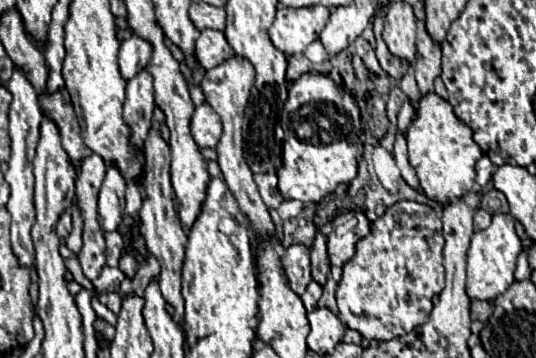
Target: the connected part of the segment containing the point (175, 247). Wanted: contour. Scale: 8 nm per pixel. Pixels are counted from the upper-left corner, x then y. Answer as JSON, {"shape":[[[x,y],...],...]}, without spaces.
{"shape":[[[159,107],[153,111],[151,119],[151,131],[147,133],[147,143],[143,145],[145,157],[147,157],[147,175],[145,175],[145,193],[143,193],[143,207],[139,211],[141,217],[141,235],[149,247],[149,251],[157,257],[161,265],[161,275],[159,275],[159,285],[165,301],[175,307],[173,319],[181,325],[183,321],[183,297],[181,297],[181,265],[185,257],[185,245],[187,245],[187,235],[179,223],[175,205],[173,205],[173,187],[171,187],[171,177],[169,177],[169,145],[161,137],[161,125],[165,123],[165,115]]]}

